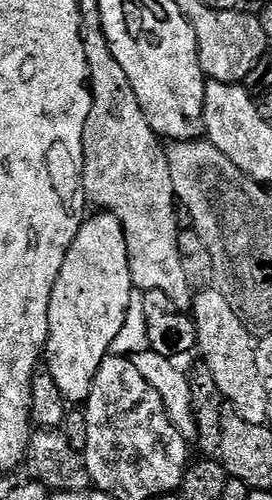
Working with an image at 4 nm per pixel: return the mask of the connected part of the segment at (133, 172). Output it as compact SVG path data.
M119 75L111 81L110 78L104 77L94 89L94 116L91 118L91 133L90 133L90 144L86 149L86 156L84 158L84 180L82 182L84 186L84 192L101 210L113 213L121 223L124 225L124 232L128 235L128 250L130 252L130 260L132 263L132 282L137 290L140 289L180 289L184 285L183 277L185 273L186 277L186 261L180 258L180 233L176 230L176 205L178 209L178 190L174 179L172 178L172 163L169 154L166 152L164 154L164 149L160 144L162 144L161 138L152 130L152 125L148 121L147 115L140 117L140 113L143 111L143 107L136 109L137 103L140 100L135 90L132 89L132 84L128 77L124 75Z

